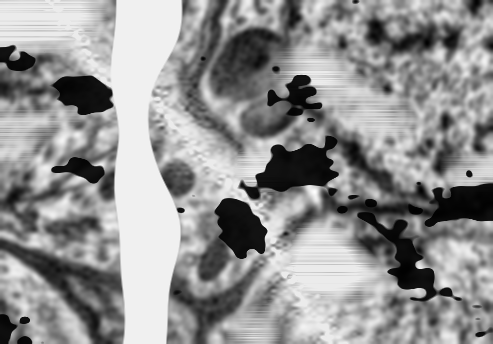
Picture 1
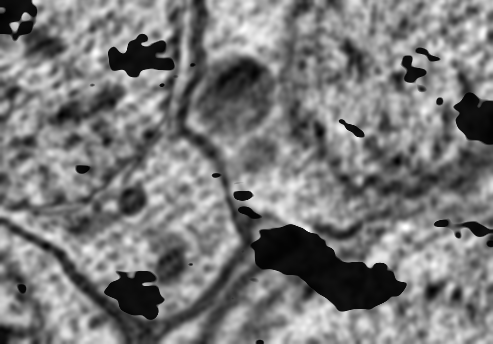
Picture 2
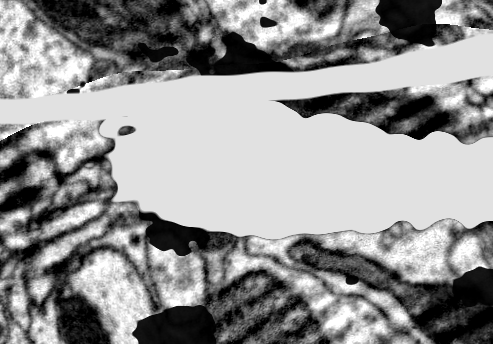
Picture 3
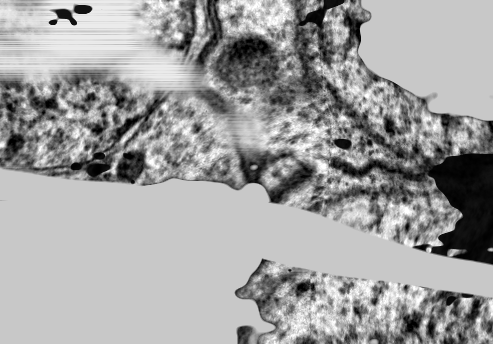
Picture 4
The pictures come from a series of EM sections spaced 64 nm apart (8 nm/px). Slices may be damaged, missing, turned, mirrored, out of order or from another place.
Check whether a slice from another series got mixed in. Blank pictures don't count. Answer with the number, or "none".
3

